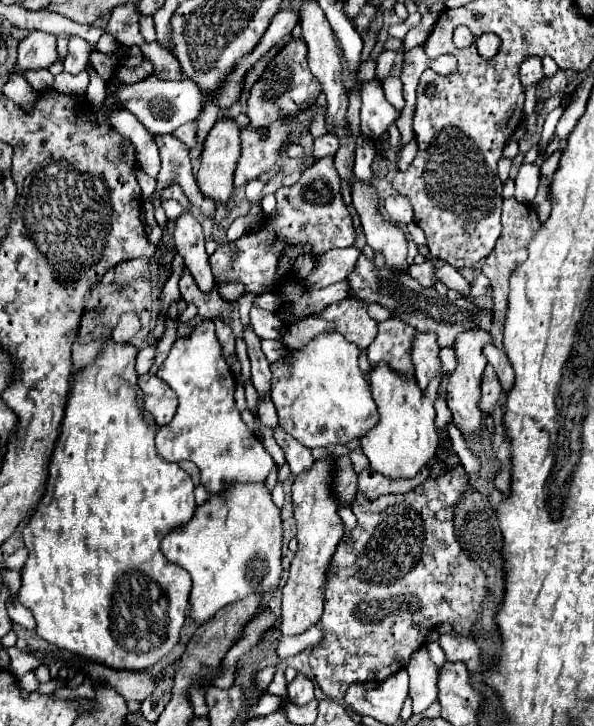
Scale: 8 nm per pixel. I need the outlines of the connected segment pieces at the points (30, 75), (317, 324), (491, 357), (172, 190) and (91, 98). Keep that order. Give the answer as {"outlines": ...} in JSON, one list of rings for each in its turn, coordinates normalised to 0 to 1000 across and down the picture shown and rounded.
{"outlines":[[[[69,95],[64,98],[44,98],[40,105],[64,127],[77,127],[88,123],[91,114],[91,105],[81,98],[81,95]]],[[[524,435],[490,446],[481,453],[475,468],[488,479],[503,479],[517,475],[532,461],[552,456],[562,456],[561,445]]],[[[818,475],[815,489],[818,489],[822,500],[832,506],[832,511],[835,511],[838,522],[842,522],[845,539],[855,541],[862,536],[862,528],[865,528],[865,511],[862,511],[862,503],[859,503],[852,486],[845,481],[835,481],[832,475]]],[[[286,255],[286,258],[279,258],[276,266],[273,266],[273,274],[296,274],[296,277],[303,277],[306,282],[316,282],[313,269],[310,269],[310,263],[303,263],[300,255]]],[[[162,101],[152,103],[152,117],[145,123],[145,134],[155,147],[175,147],[172,142],[178,134],[178,117],[172,117],[172,114],[178,114],[178,112],[168,103],[162,103]]]]}

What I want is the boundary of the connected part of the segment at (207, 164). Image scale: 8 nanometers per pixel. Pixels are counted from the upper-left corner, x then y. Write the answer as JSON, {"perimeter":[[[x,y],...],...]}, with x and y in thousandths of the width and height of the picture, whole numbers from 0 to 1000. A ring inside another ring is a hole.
{"perimeter":[[[370,164],[343,194],[343,208],[337,216],[340,227],[333,233],[330,249],[333,249],[340,269],[357,274],[367,282],[380,282],[394,263],[394,233],[404,216],[404,205],[407,205],[404,202],[404,175],[391,164]]]}

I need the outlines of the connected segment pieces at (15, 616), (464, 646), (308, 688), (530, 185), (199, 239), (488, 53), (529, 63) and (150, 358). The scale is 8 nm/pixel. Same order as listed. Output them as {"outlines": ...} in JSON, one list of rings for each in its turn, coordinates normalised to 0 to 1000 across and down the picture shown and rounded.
{"outlines":[[[[20,822],[20,825],[10,831],[10,836],[13,836],[13,850],[17,850],[20,858],[27,858],[27,861],[34,861],[34,864],[40,864],[40,866],[57,866],[57,864],[61,864],[61,855],[57,855],[57,850],[54,850],[54,842],[51,842],[47,836],[40,836],[40,833],[30,828],[30,822]]],[[[758,872],[758,875],[741,877],[741,888],[744,888],[754,910],[785,913],[791,927],[801,927],[808,921],[811,899],[808,899],[808,891],[801,888],[801,883],[795,877]]],[[[508,927],[485,944],[485,960],[495,971],[515,971],[529,966],[529,944],[522,935],[515,935]]],[[[882,225],[869,241],[869,269],[865,271],[875,280],[892,282],[896,274],[902,271],[906,249],[909,249],[909,230],[899,225]]],[[[320,293],[303,296],[296,302],[290,329],[293,329],[293,343],[300,343],[300,348],[310,354],[310,362],[323,376],[333,398],[340,404],[354,404],[364,395],[364,387],[350,365],[350,348],[343,340],[347,329],[340,324],[337,307]]],[[[818,45],[801,55],[805,72],[815,81],[827,81],[842,65],[842,52],[830,45]]],[[[886,79],[882,87],[875,90],[875,112],[879,117],[896,117],[896,114],[909,114],[916,109],[912,101],[912,87],[909,79]]],[[[246,478],[246,481],[239,481],[236,486],[232,486],[232,492],[229,492],[229,514],[232,517],[242,517],[242,514],[249,514],[249,508],[256,506],[256,500],[259,500],[259,478]]]]}

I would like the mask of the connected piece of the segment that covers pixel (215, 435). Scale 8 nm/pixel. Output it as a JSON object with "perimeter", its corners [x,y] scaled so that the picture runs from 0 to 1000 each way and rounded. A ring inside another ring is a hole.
{"perimeter":[[[337,442],[327,448],[320,461],[296,467],[279,497],[266,508],[266,519],[283,533],[290,533],[303,550],[293,577],[263,596],[263,621],[273,632],[286,638],[300,638],[306,632],[330,638],[340,668],[354,682],[374,682],[391,668],[391,663],[448,663],[465,638],[438,605],[414,588],[404,566],[397,563],[397,525],[377,494],[360,445]]]}

